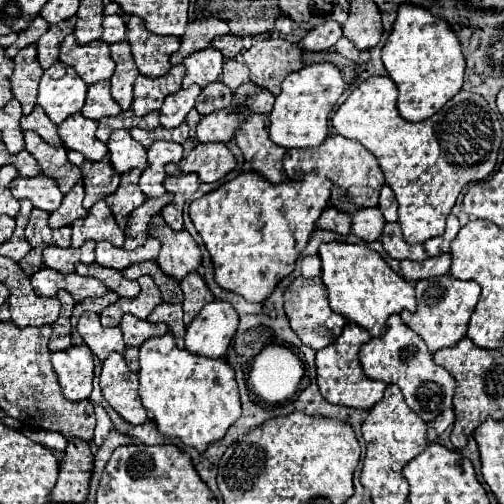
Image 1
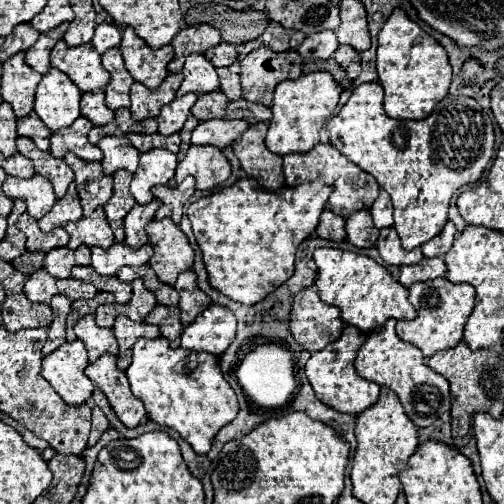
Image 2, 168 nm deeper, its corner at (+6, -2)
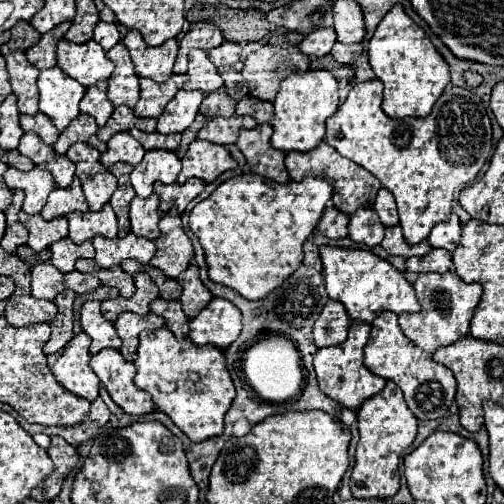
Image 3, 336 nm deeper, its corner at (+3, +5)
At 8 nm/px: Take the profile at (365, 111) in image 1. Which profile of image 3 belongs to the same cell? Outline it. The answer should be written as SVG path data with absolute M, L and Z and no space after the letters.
M379 79L357 83L345 103L337 109L335 115L327 119L327 143L333 145L343 157L359 163L367 171L371 171L385 189L389 189L397 201L399 211L399 225L403 227L403 235L407 243L419 243L429 237L433 225L449 221L451 217L451 201L453 193L459 185L471 183L485 161L493 155L491 147L491 119L487 107L467 87L453 87L447 85L443 95L433 105L433 111L427 117L403 117L391 119L381 109L383 97L383 83Z

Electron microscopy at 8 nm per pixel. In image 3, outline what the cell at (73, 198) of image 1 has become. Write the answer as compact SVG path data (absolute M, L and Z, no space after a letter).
M77 177L73 179L73 183L69 187L65 187L65 189L57 187L51 191L51 195L41 211L41 217L45 221L51 221L55 217L63 217L63 215L73 213L73 211L79 211L79 213L89 211L85 197L83 197L83 191L81 191L81 183Z

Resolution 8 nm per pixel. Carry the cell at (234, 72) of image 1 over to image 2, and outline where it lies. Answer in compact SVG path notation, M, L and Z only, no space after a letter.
M218 68L218 76L220 76L220 90L226 94L228 100L242 98L242 86L238 74L230 72L228 68Z

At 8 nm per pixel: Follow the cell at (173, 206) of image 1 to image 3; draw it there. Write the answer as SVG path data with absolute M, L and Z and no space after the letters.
M195 177L187 179L183 185L179 185L179 183L171 183L171 185L155 183L155 193L161 199L159 209L165 213L171 207L175 207L179 213L183 213L187 203L191 199L195 199L203 191L203 187L205 187L205 183L201 179L195 179Z

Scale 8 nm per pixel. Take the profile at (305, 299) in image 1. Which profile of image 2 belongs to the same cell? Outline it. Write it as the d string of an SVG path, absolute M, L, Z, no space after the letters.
M306 288L302 290L296 298L294 298L294 306L292 306L292 320L290 320L290 328L292 328L292 336L296 338L298 344L302 344L306 350L316 352L326 348L330 342L338 340L344 328L344 322L340 320L340 310L336 310L334 306L324 304L314 288Z

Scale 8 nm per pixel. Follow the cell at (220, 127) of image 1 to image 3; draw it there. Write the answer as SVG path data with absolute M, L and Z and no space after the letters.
M233 115L229 119L223 119L223 117L209 119L207 125L203 129L199 129L197 137L211 141L211 143L217 143L217 145L233 145L237 141L237 133L241 127L253 129L255 125L257 125L255 119L249 115L245 115L245 117Z

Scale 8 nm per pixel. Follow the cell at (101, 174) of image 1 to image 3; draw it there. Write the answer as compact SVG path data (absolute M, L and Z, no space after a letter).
M75 143L67 151L67 157L77 165L77 177L91 211L99 211L117 187L115 175L101 165L99 155L101 153L87 143Z

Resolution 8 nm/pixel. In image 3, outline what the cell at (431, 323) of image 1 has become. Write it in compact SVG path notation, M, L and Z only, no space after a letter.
M425 273L419 275L413 283L417 299L421 303L421 311L411 315L399 315L399 325L413 345L423 349L425 353L435 353L439 347L451 345L469 333L469 323L473 319L473 311L481 297L479 283L465 283L455 273Z

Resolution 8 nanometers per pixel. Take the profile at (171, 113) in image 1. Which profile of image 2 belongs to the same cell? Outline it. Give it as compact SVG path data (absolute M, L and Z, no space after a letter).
M186 94L182 98L174 98L170 104L166 104L158 116L158 134L170 136L182 130L186 118L190 116L190 110L196 102L196 94Z

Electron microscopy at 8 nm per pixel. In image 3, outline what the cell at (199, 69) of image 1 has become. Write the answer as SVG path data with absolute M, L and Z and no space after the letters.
M191 49L189 53L189 69L187 69L189 81L183 85L183 89L199 89L203 93L211 93L219 87L223 87L223 79L219 77L217 67L209 61L207 51L203 49Z

